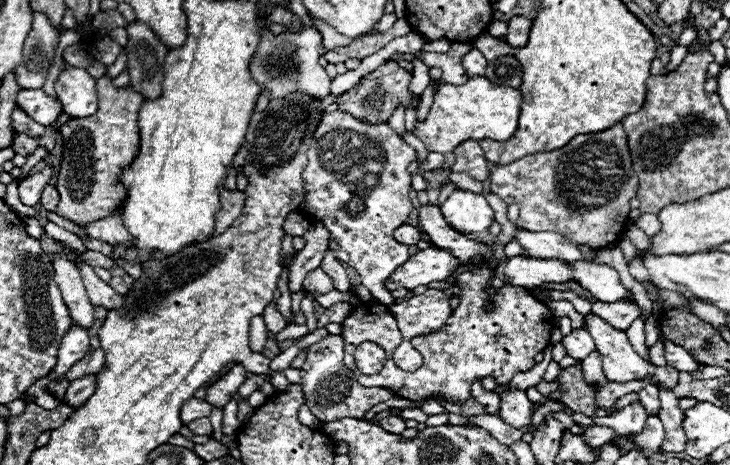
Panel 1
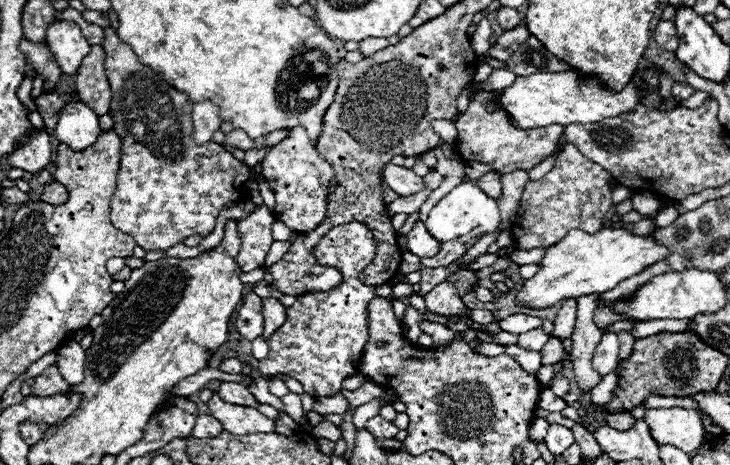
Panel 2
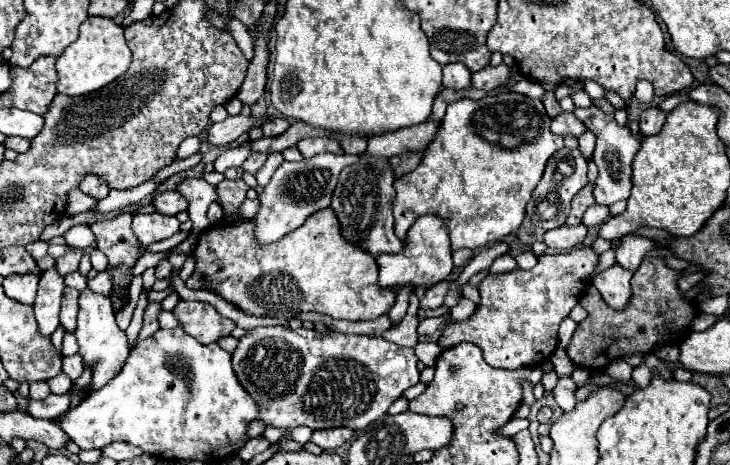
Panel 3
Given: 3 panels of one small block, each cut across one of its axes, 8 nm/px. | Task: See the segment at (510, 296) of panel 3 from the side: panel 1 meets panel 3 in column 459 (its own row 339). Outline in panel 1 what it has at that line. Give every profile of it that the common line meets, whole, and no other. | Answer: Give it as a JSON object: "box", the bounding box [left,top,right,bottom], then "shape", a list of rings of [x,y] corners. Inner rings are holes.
{"box":[302,334,394,422],"shape":[[[330,334],[330,336],[322,338],[318,344],[310,346],[310,352],[306,356],[302,370],[304,370],[302,388],[304,388],[306,406],[320,422],[342,420],[348,416],[362,418],[370,408],[374,408],[376,404],[386,402],[394,396],[388,388],[364,388],[362,384],[358,384],[352,370],[348,370],[344,364],[344,340],[342,340],[342,336]]]}

